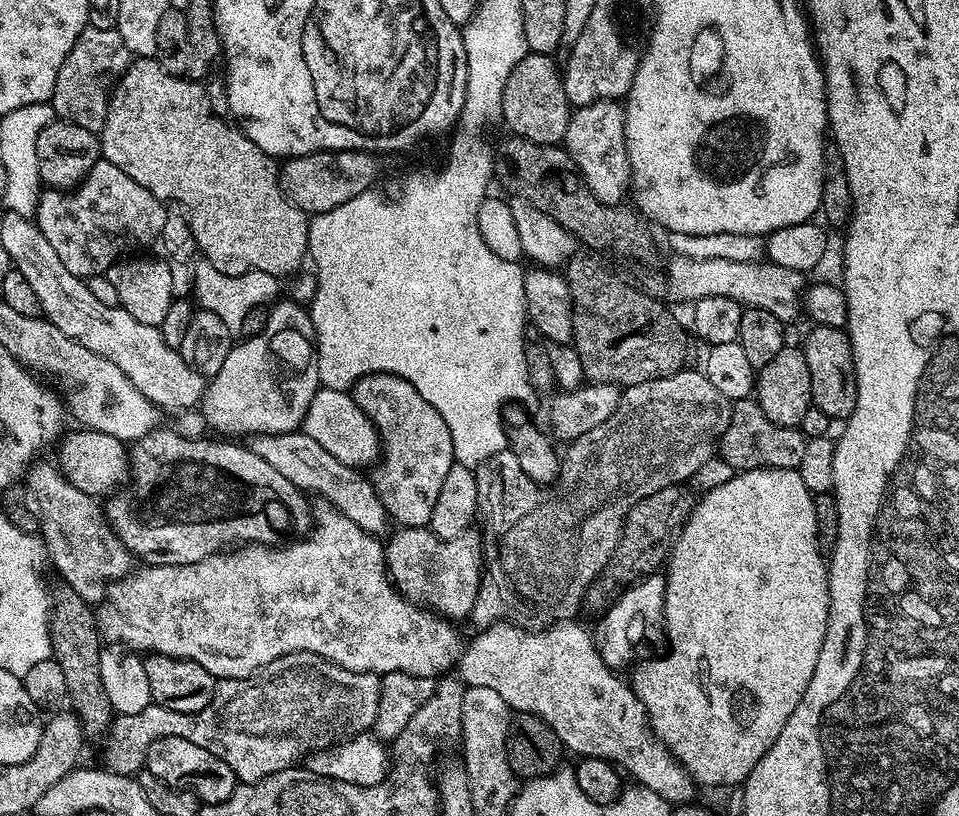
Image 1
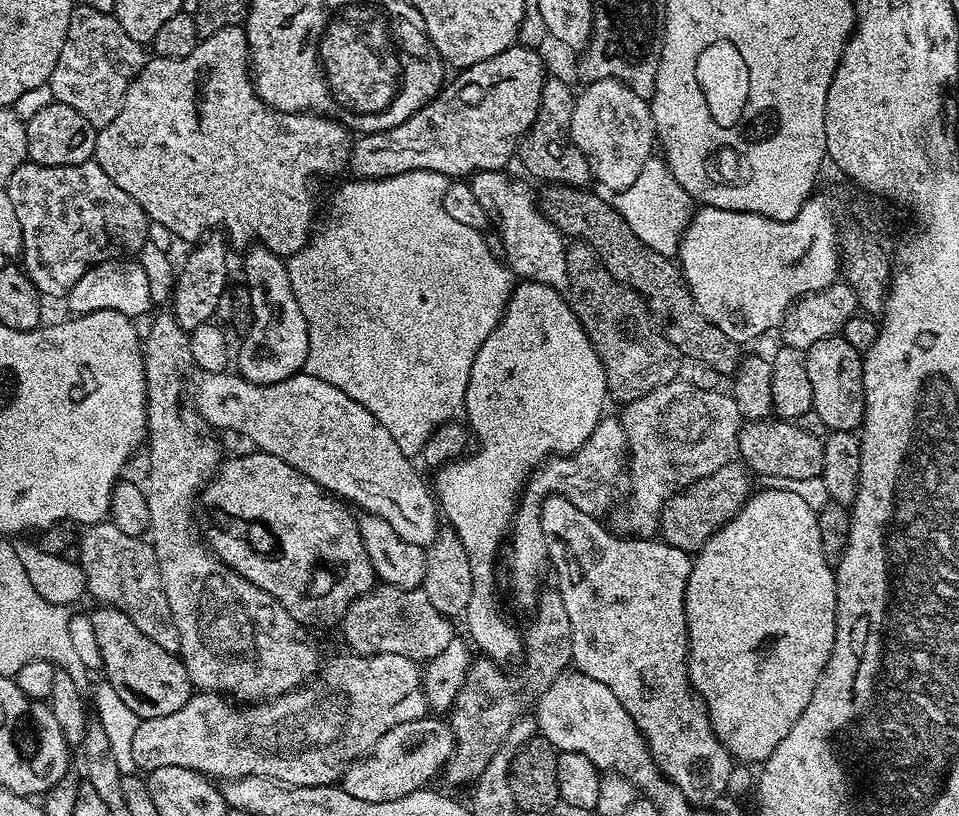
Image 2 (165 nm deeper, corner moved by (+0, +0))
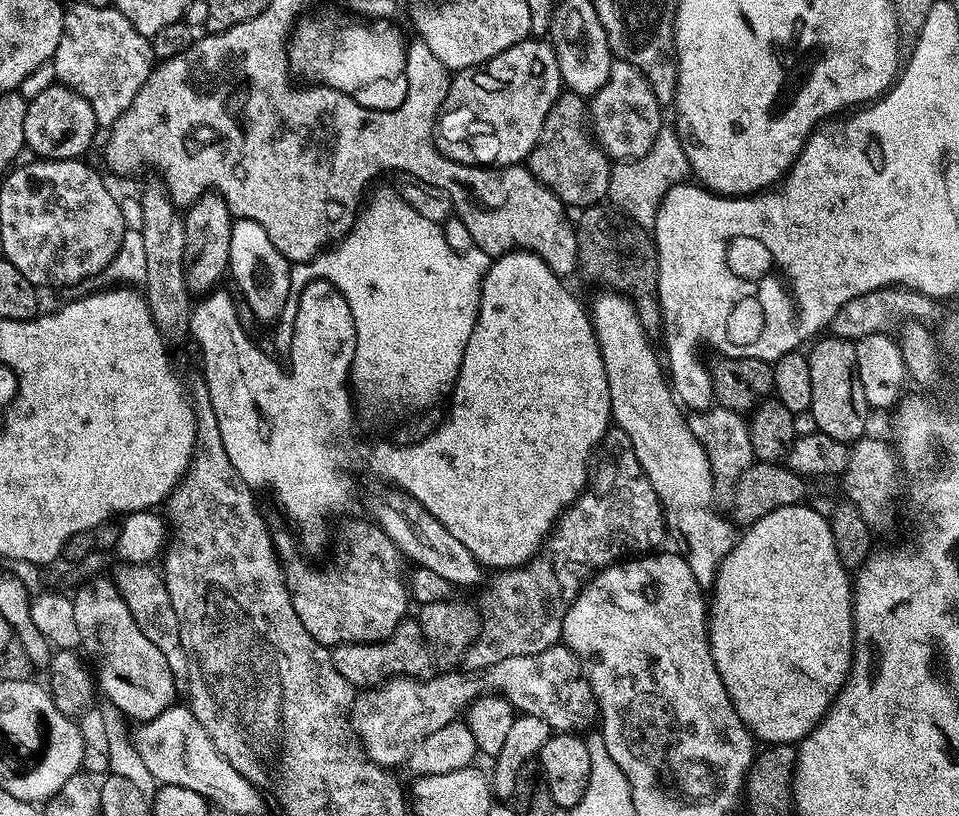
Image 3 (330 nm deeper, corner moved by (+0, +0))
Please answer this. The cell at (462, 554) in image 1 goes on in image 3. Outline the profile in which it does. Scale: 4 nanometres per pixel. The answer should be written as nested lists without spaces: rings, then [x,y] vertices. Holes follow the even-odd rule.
[[[412,618],[405,619],[389,640],[367,646],[338,644],[331,649],[331,653],[334,670],[338,670],[338,674],[357,690],[372,690],[393,678],[420,678],[430,668],[428,647],[424,643],[419,623]]]

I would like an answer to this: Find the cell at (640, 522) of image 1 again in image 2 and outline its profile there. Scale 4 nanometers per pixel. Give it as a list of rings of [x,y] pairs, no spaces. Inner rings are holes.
[[[735,460],[722,466],[706,478],[698,479],[688,488],[676,492],[665,502],[660,512],[660,536],[668,545],[694,554],[713,533],[736,516],[738,510],[751,496],[753,475],[743,461]]]

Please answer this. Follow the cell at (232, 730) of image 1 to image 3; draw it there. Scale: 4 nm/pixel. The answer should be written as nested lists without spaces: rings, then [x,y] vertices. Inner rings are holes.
[[[563,642],[542,650],[542,654],[502,658],[502,662],[494,662],[494,666],[489,668],[449,670],[436,675],[438,676],[429,675],[427,678],[411,680],[394,678],[375,690],[357,695],[356,703],[352,705],[352,725],[356,727],[360,741],[374,763],[389,770],[395,769],[395,764],[403,765],[418,746],[418,742],[422,742],[422,738],[434,734],[434,730],[442,730],[442,726],[457,723],[473,704],[489,694],[499,694],[517,713],[542,718],[542,722],[549,724],[556,732],[580,734],[591,729],[598,720],[596,699],[590,690],[590,682],[580,668],[580,659]]]

